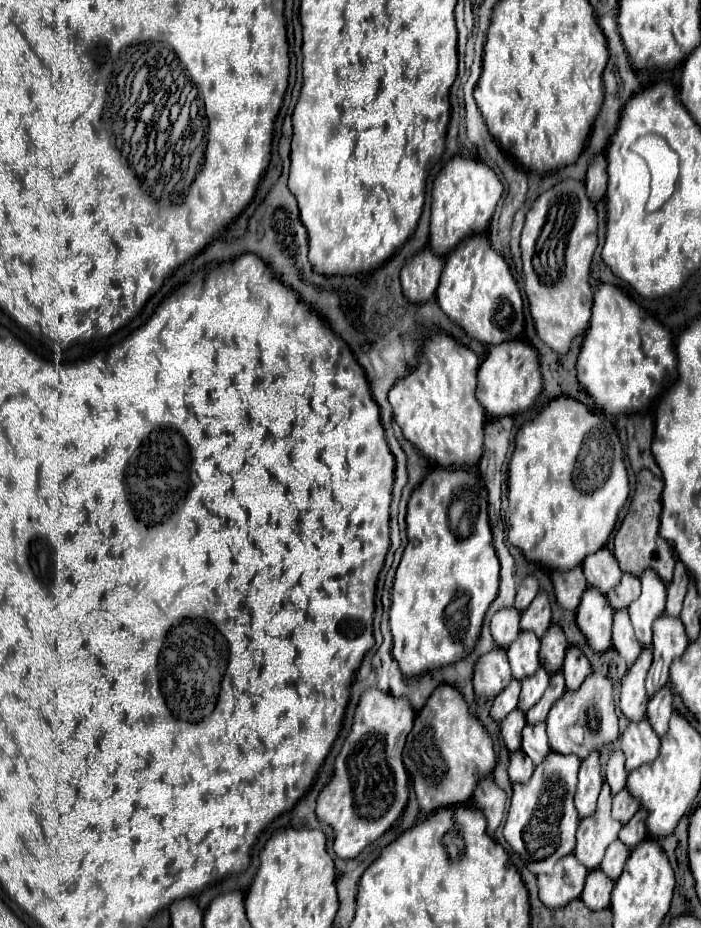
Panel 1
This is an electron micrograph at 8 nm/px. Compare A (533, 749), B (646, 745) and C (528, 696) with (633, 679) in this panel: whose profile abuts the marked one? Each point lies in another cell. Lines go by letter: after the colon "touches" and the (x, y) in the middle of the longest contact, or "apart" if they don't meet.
A: apart
B: touches (637, 720)
C: apart

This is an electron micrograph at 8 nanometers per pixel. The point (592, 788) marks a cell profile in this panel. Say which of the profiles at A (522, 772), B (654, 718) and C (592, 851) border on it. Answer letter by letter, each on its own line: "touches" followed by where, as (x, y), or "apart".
A: apart
B: apart
C: touches (596, 802)

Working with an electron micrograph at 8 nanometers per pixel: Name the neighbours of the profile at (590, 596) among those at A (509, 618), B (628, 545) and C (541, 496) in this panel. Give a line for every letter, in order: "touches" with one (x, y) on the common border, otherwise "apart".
A: apart
B: apart
C: apart

